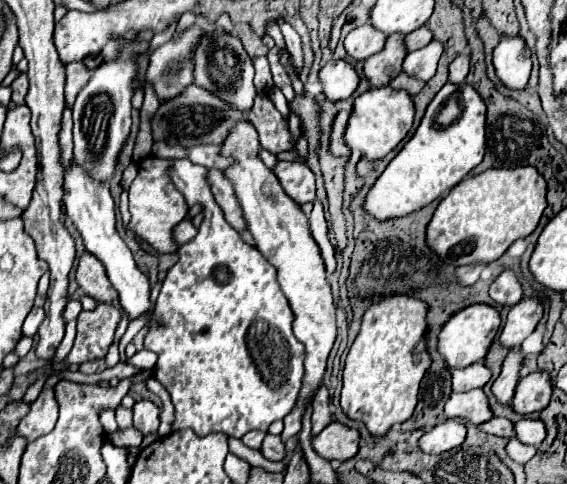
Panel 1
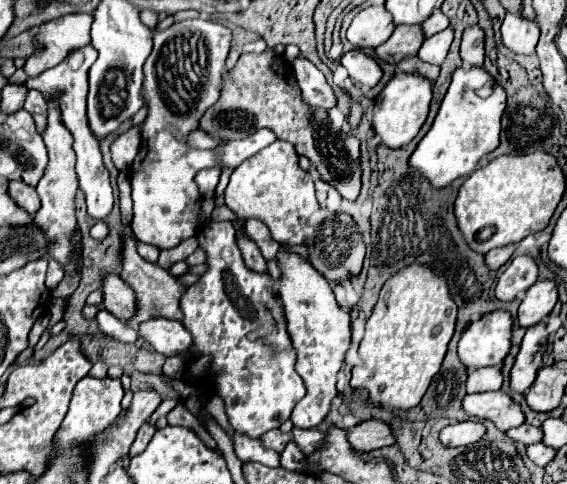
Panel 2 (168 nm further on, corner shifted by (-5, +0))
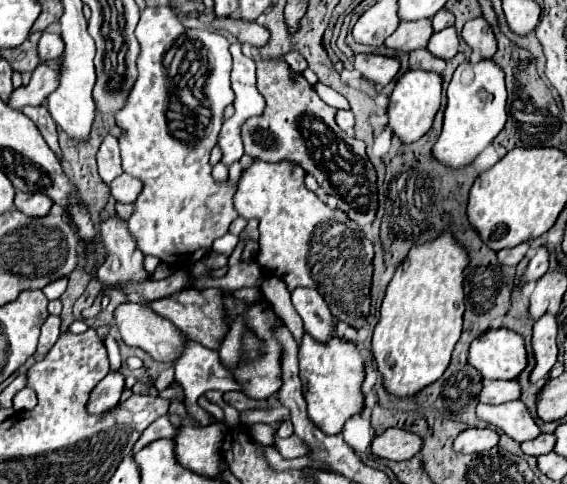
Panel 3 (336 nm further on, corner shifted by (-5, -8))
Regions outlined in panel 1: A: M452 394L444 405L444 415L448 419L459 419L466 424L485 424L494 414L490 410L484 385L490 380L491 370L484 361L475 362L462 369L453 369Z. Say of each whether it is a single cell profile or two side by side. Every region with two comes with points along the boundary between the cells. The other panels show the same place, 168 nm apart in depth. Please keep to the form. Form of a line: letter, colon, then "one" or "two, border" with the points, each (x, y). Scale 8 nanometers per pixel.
A: two, border (481, 389), (474, 388), (453, 392)

